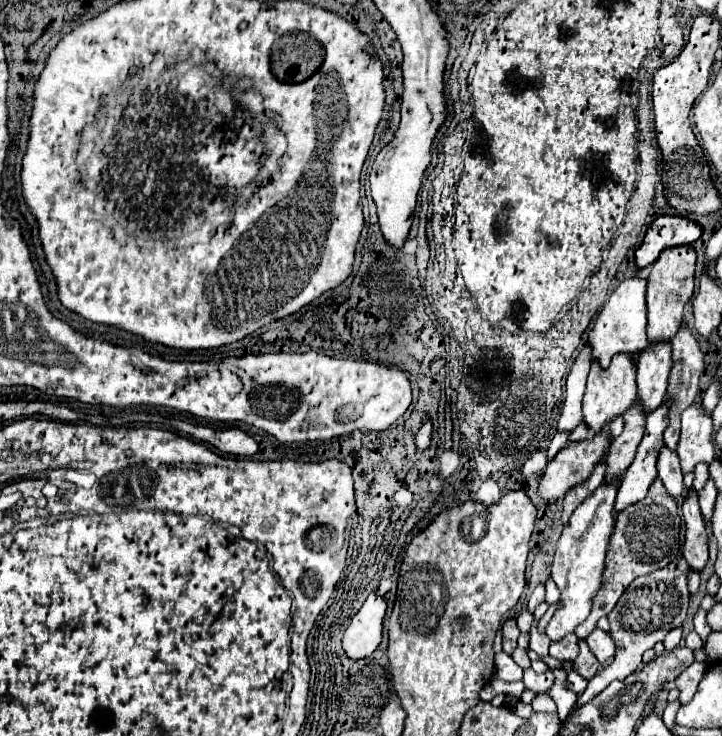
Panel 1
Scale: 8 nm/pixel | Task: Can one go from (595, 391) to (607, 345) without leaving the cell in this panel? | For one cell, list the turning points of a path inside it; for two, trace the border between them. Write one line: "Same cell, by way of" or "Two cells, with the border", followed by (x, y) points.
Two cells, with the border (591, 362), (598, 362), (601, 365), (601, 368), (604, 368), (606, 370), (610, 366), (612, 357), (614, 357), (614, 355), (632, 354), (636, 357)

